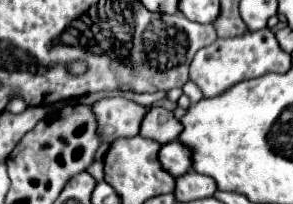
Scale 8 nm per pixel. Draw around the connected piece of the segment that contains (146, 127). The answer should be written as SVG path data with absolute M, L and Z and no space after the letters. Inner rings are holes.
M149 107L139 127L139 135L153 139L157 143L175 141L179 131L181 131L181 123L173 117L171 111L163 107Z

